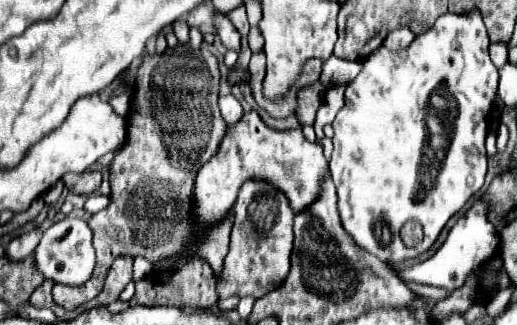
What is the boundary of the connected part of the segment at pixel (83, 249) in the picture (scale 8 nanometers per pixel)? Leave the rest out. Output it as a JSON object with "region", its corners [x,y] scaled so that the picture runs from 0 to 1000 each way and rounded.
{"region":[[[124,668],[97,692],[85,711],[77,760],[70,766],[70,822],[85,840],[89,858],[128,877],[159,877],[182,828],[182,760],[178,760],[178,711],[166,680],[151,668]]]}

